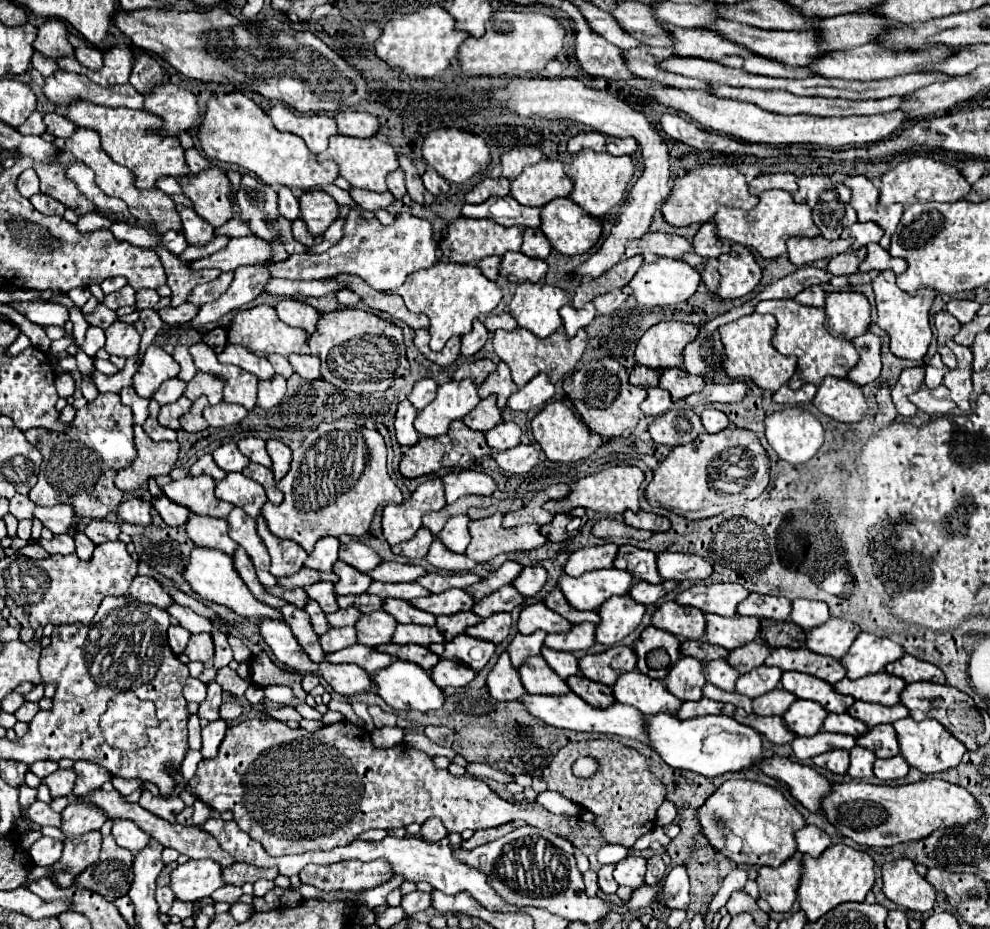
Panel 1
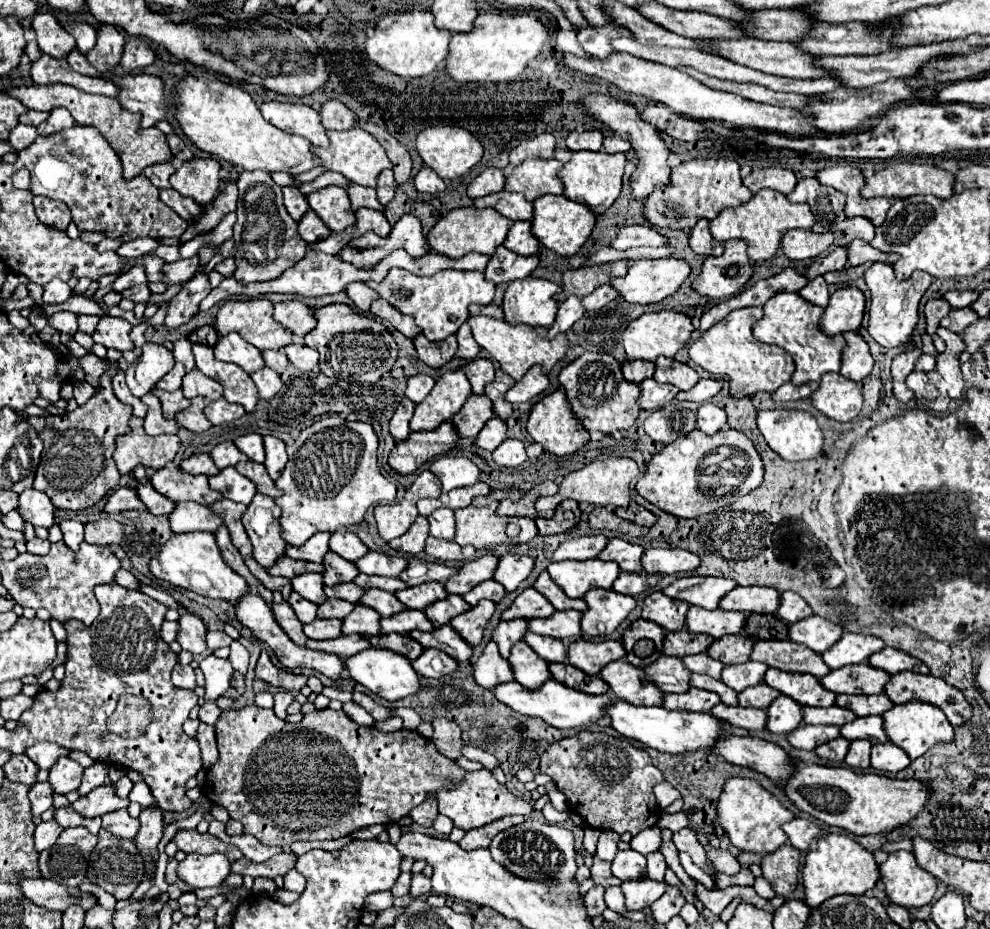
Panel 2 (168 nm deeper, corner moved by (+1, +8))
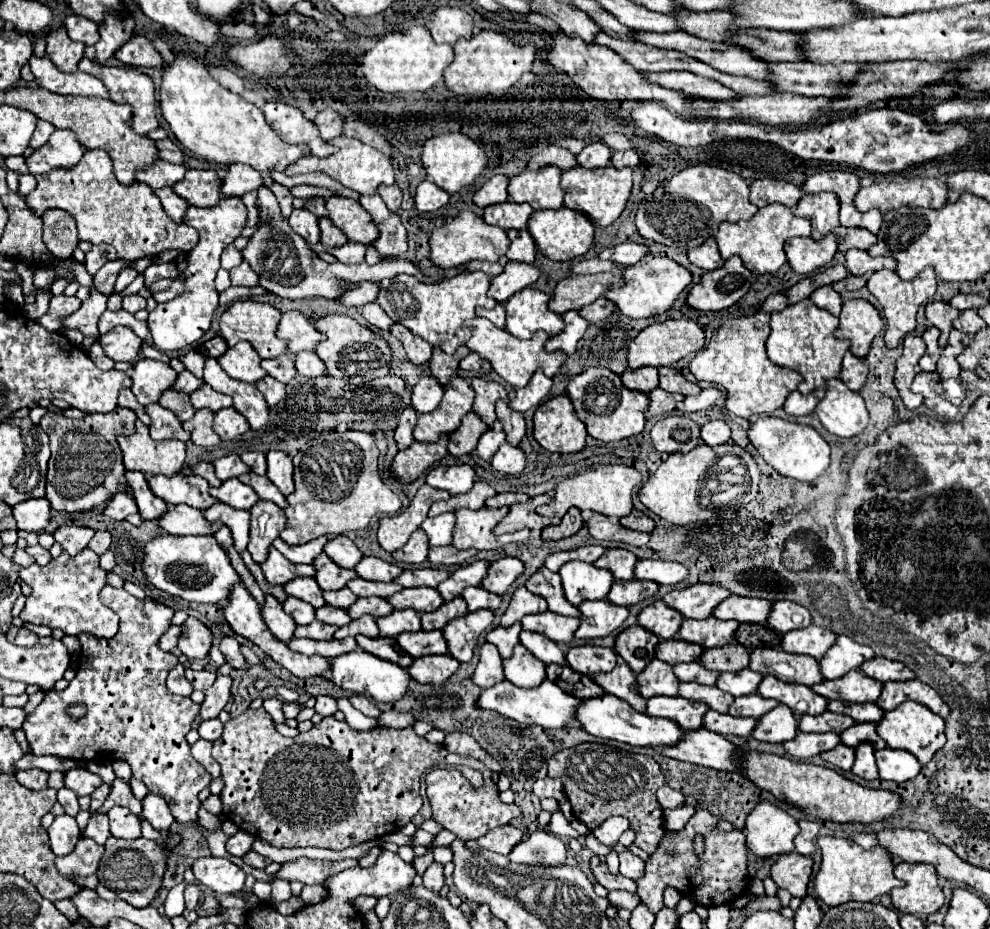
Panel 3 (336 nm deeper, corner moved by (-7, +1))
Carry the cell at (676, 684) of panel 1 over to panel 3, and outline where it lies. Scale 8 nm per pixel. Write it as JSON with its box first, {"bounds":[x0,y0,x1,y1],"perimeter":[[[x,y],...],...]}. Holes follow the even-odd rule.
{"bounds":[636,658,680,698],"perimeter":[[[656,658],[650,660],[650,664],[640,674],[636,674],[636,682],[638,682],[638,692],[644,698],[676,696],[680,684],[672,672],[672,666]]]}

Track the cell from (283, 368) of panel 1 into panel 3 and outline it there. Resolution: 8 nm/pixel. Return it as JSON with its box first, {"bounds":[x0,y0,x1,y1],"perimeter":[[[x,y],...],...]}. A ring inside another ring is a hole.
{"bounds":[262,354,296,384],"perimeter":[[[282,354],[278,358],[270,358],[270,360],[262,360],[262,368],[276,380],[288,384],[294,376],[296,376],[296,368],[294,368],[294,356],[292,354]]]}

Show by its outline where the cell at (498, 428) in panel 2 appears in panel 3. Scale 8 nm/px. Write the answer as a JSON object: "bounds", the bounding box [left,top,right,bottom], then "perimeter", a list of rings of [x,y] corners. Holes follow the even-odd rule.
{"bounds":[476,430,506,460],"perimeter":[[[486,430],[476,446],[476,454],[482,460],[490,460],[494,456],[494,452],[506,442],[506,434],[502,430]]]}

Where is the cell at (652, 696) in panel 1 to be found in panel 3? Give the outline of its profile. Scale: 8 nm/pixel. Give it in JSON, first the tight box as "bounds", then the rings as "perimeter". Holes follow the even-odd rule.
{"bounds":[592,662,646,712],"perimeter":[[[618,662],[612,672],[598,672],[598,674],[594,674],[592,680],[598,686],[602,686],[604,692],[608,692],[612,696],[618,696],[620,700],[628,702],[636,712],[644,712],[646,710],[646,700],[638,694],[636,676],[628,668],[626,662]]]}

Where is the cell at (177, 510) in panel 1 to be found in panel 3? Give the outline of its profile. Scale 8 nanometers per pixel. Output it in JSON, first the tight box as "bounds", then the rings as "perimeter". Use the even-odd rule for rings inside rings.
{"bounds":[126,472,166,520],"perimeter":[[[126,472],[126,484],[132,488],[132,496],[142,520],[158,520],[166,512],[166,502],[152,494],[146,476],[140,472]]]}

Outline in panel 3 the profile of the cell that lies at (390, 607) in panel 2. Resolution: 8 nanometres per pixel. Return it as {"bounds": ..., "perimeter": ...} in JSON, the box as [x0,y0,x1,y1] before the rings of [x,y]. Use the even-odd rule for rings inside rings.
{"bounds":[348,598,394,618],"perimeter":[[[358,598],[356,604],[352,604],[348,608],[348,616],[360,618],[362,614],[370,614],[370,616],[378,618],[378,616],[388,616],[392,610],[394,608],[384,598]]]}

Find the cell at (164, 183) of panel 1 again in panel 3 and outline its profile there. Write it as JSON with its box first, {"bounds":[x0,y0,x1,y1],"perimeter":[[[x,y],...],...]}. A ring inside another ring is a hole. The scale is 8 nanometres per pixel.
{"bounds":[136,160,186,190],"perimeter":[[[156,160],[152,168],[136,172],[136,180],[148,184],[152,190],[158,190],[158,188],[174,186],[176,182],[180,182],[184,178],[184,172],[186,172],[184,166],[178,166],[166,160]]]}

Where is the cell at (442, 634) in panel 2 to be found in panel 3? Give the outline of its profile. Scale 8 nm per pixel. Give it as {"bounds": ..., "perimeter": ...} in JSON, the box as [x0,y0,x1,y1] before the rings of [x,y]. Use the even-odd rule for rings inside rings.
{"bounds":[396,630,448,658],"perimeter":[[[424,630],[404,632],[404,634],[396,636],[396,642],[400,644],[400,648],[404,652],[408,652],[408,656],[414,656],[414,658],[428,656],[428,654],[448,654],[446,640],[440,630],[436,630],[436,632],[424,632]]]}

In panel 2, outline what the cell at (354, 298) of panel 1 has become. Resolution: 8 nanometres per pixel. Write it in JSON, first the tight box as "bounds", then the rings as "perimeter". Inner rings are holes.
{"bounds":[346,283,376,311],"perimeter":[[[352,283],[352,285],[348,285],[346,293],[354,301],[354,305],[358,307],[358,311],[368,311],[370,303],[376,299],[376,293],[368,285],[364,285],[364,283]]]}

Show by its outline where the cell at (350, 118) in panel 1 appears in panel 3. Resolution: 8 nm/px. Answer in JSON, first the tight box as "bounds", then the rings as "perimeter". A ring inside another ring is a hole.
{"bounds":[312,108,342,140],"perimeter":[[[330,108],[318,112],[318,116],[312,122],[316,122],[316,128],[322,140],[332,140],[342,134],[342,116]]]}

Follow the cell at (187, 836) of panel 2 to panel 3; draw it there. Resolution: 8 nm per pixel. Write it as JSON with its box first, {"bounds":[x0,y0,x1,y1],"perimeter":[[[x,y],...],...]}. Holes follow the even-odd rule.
{"bounds":[242,852,270,868],"perimeter":[[[248,852],[242,860],[244,860],[248,866],[252,866],[252,868],[266,868],[266,866],[270,864],[268,858],[264,858],[264,856],[256,854],[256,852]]]}

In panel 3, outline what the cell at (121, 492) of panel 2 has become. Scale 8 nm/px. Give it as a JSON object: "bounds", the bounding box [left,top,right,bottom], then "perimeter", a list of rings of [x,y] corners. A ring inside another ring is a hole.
{"bounds":[104,492,138,520],"perimeter":[[[118,492],[112,496],[112,500],[106,504],[104,514],[112,520],[126,520],[126,516],[136,514],[138,506],[134,502],[134,498],[128,492]]]}

